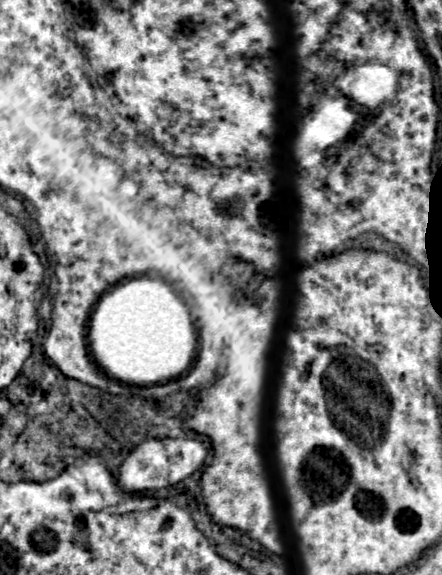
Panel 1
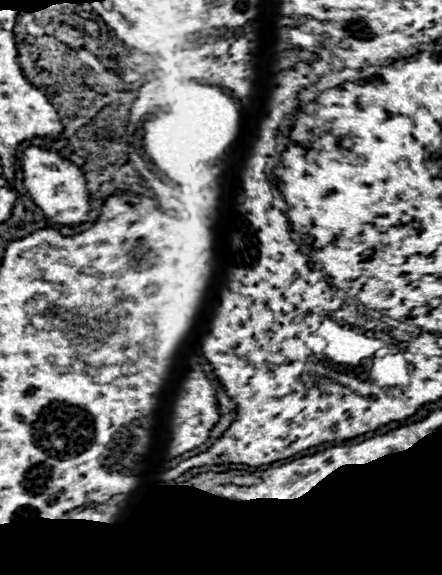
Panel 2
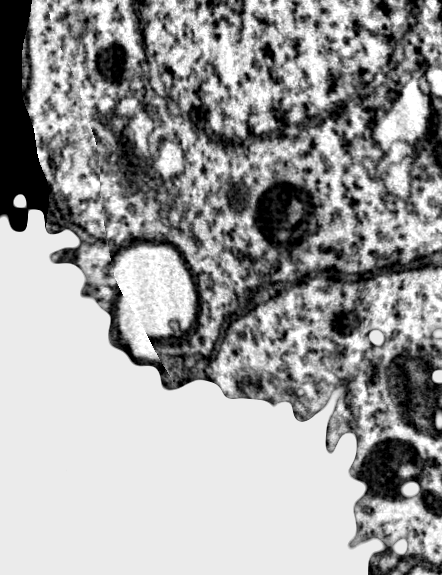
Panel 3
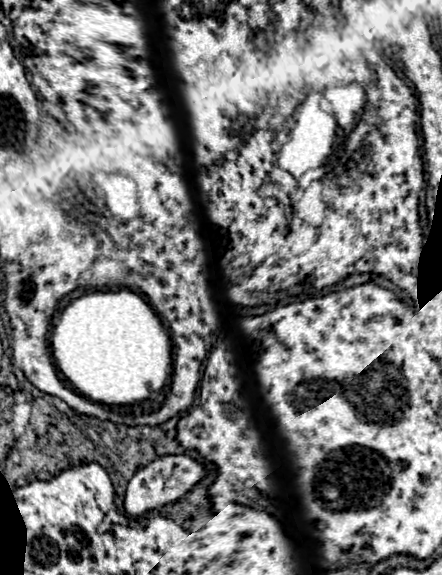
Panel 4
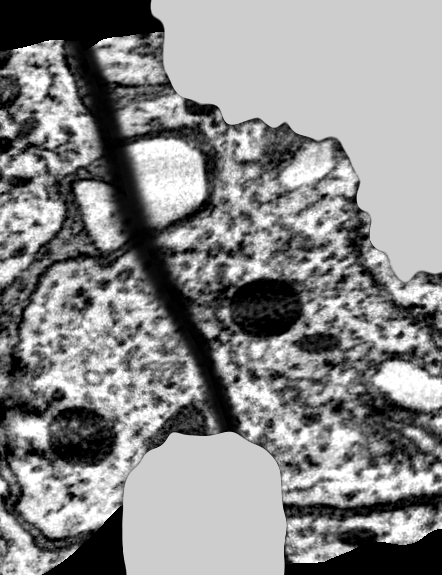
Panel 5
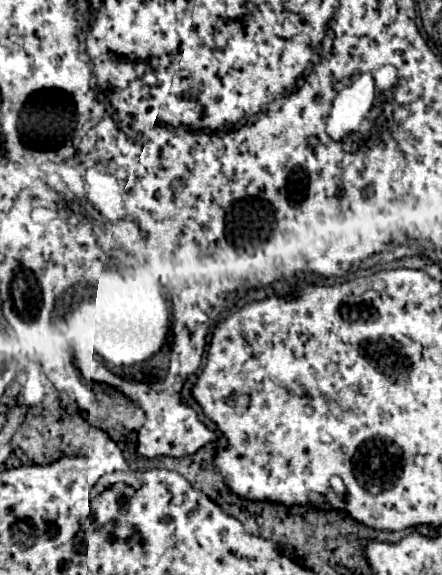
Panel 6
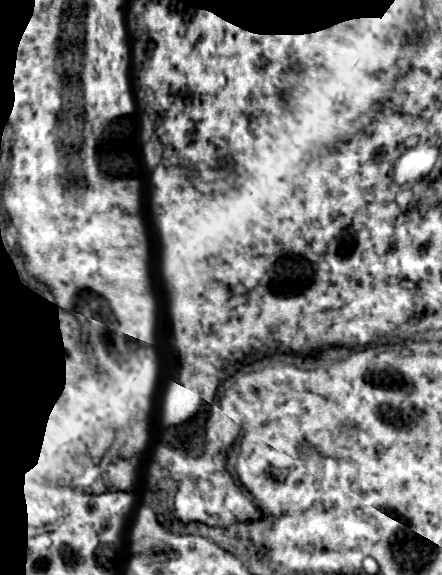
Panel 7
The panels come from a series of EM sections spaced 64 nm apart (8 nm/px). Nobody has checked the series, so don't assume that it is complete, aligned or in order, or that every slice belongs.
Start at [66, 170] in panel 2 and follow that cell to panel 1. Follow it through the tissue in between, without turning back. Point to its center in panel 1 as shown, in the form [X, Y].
[156, 463]

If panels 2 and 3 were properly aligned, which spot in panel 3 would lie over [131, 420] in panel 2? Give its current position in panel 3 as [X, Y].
[392, 408]

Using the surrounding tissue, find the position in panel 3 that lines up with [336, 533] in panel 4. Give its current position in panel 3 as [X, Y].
[371, 518]

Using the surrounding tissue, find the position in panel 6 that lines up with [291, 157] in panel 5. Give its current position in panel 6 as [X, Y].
[97, 209]

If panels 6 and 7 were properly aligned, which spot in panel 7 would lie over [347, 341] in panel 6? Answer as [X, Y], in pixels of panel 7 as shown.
[367, 405]

